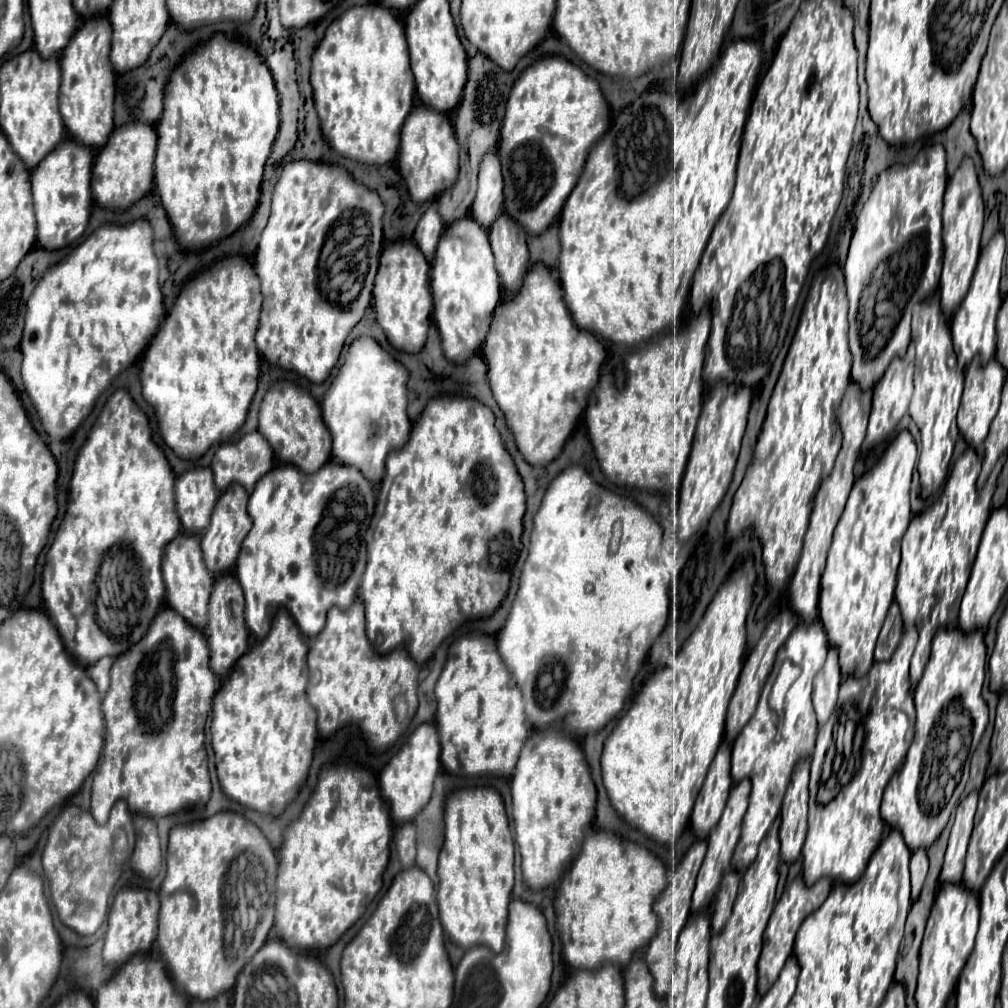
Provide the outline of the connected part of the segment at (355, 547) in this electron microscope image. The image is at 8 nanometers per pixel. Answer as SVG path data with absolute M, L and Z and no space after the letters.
M328 462L314 474L304 474L294 466L276 466L256 484L248 500L252 530L242 544L234 572L244 592L246 626L256 640L264 640L264 636L268 634L268 628L264 628L264 620L268 624L268 606L284 606L306 638L314 638L316 632L324 628L328 608L338 606L346 610L352 606L358 594L360 576L364 574L364 534L372 520L374 504L374 486L356 468L336 462Z

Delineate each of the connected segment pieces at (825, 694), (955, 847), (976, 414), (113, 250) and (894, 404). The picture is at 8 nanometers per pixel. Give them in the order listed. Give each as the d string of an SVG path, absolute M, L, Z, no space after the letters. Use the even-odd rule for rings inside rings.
M830 648L826 664L816 674L816 680L814 680L812 698L814 698L814 708L816 708L816 716L818 716L818 726L824 726L826 720L830 718L830 714L836 710L840 682L842 682L842 674L840 674L840 666L838 666L838 652L836 652L836 648Z
M978 792L968 794L956 810L956 820L952 826L942 874L940 874L940 884L962 884L962 872L964 872L964 858L966 858L966 848L968 840L972 834L974 826L974 814L976 814L976 804L978 804Z
M978 358L970 364L970 368L966 372L964 394L962 394L962 404L960 404L960 412L958 412L958 428L970 448L980 450L980 446L984 444L984 440L988 436L990 422L996 416L998 406L1000 406L1000 394L1002 394L1004 380L1006 380L1006 372L996 362L996 358L992 358L986 366L982 366Z
M136 220L132 224L126 224L126 226L118 226L118 224L108 224L104 228L100 228L96 234L88 236L78 248L74 248L74 252L70 252L60 264L52 266L44 278L40 280L40 284L36 286L36 290L32 292L30 300L28 300L28 312L26 312L26 326L24 326L24 334L22 334L22 342L20 342L20 350L22 350L22 380L24 380L24 390L26 394L30 396L38 416L40 416L40 422L42 422L42 428L56 440L66 440L70 438L78 428L80 424L88 418L88 414L92 412L98 396L110 388L112 380L122 372L126 370L128 366L132 366L136 362L136 358L140 354L144 354L144 348L148 348L152 336L156 334L156 328L160 326L160 320L165 316L165 306L163 302L162 292L160 292L160 286L158 286L158 260L154 256L154 250L152 250L152 228L148 224L148 220Z
M908 350L904 358L894 358L882 376L882 380L874 386L874 400L872 400L872 414L868 424L868 434L862 444L862 458L866 458L880 442L884 442L898 426L902 416L908 412L908 404L912 398L912 372L914 372L914 352Z

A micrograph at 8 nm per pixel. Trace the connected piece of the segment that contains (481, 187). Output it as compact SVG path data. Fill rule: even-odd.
M496 150L484 156L480 164L480 174L478 174L478 194L476 200L470 208L472 218L482 226L490 228L496 220L496 216L502 212L502 174L500 174L500 160Z

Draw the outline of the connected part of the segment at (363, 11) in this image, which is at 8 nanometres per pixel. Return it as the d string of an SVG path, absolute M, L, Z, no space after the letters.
M380 4L354 6L334 20L312 56L310 82L314 88L314 106L320 118L320 128L332 150L364 166L390 166L396 160L400 128L414 106L416 86L410 70L404 26L388 8Z

